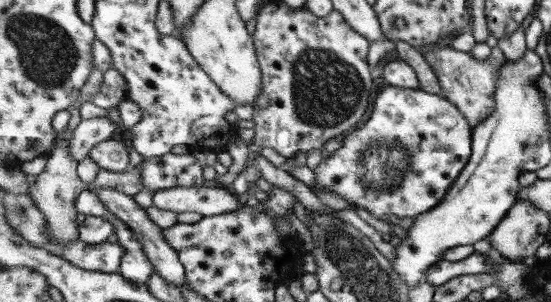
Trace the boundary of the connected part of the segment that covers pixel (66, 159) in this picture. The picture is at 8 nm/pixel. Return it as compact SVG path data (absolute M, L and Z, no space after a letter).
M63 131L57 137L60 141L57 142L56 148L53 150L51 155L47 157L47 164L44 171L38 175L35 180L35 184L30 188L30 196L33 197L35 204L38 206L40 212L45 215L48 224L48 236L54 240L54 242L60 242L60 244L70 244L70 242L76 242L80 239L80 229L77 225L77 207L76 202L79 195L86 190L88 183L78 175L78 160L73 158L70 151L70 140L73 131L71 133Z

